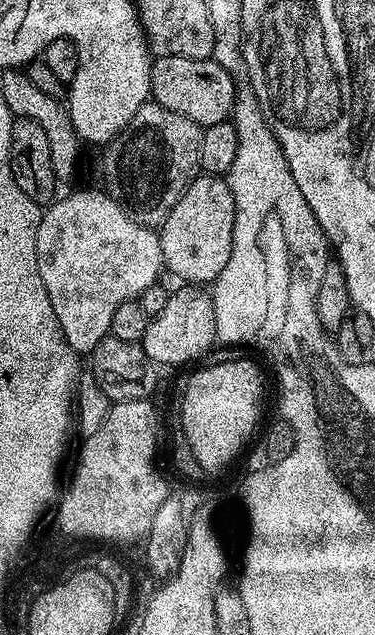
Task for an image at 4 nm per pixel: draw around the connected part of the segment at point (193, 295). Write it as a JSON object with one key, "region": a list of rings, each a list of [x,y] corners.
{"region":[[[182,285],[179,286],[179,291],[176,291],[176,289],[170,291],[170,296],[168,297],[168,302],[165,303],[164,309],[161,311],[161,313],[156,313],[156,317],[154,319],[151,319],[150,324],[148,325],[148,329],[144,333],[144,337],[142,338],[142,348],[144,349],[144,353],[146,356],[148,356],[149,359],[151,359],[152,362],[154,362],[156,365],[161,365],[163,368],[166,367],[178,367],[181,365],[181,363],[190,363],[193,361],[193,359],[198,359],[201,357],[202,354],[205,353],[206,350],[209,349],[210,346],[215,346],[216,343],[216,317],[214,316],[214,300],[211,298],[209,294],[206,295],[201,286],[198,285]]]}

